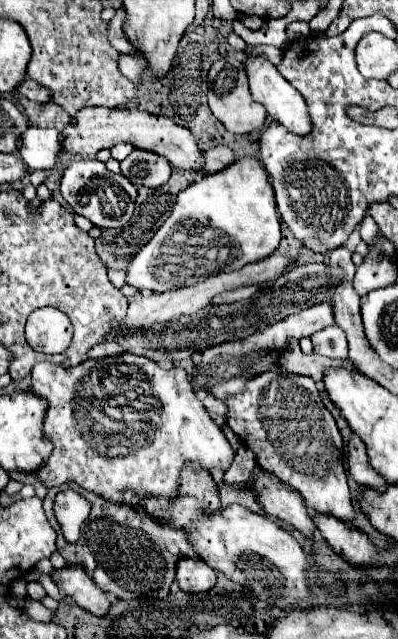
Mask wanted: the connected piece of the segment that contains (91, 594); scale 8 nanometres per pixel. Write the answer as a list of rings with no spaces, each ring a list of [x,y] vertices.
[[[64,566],[60,570],[54,570],[52,580],[78,606],[86,608],[96,616],[108,614],[110,598],[92,582],[92,578],[88,578],[84,566]]]

